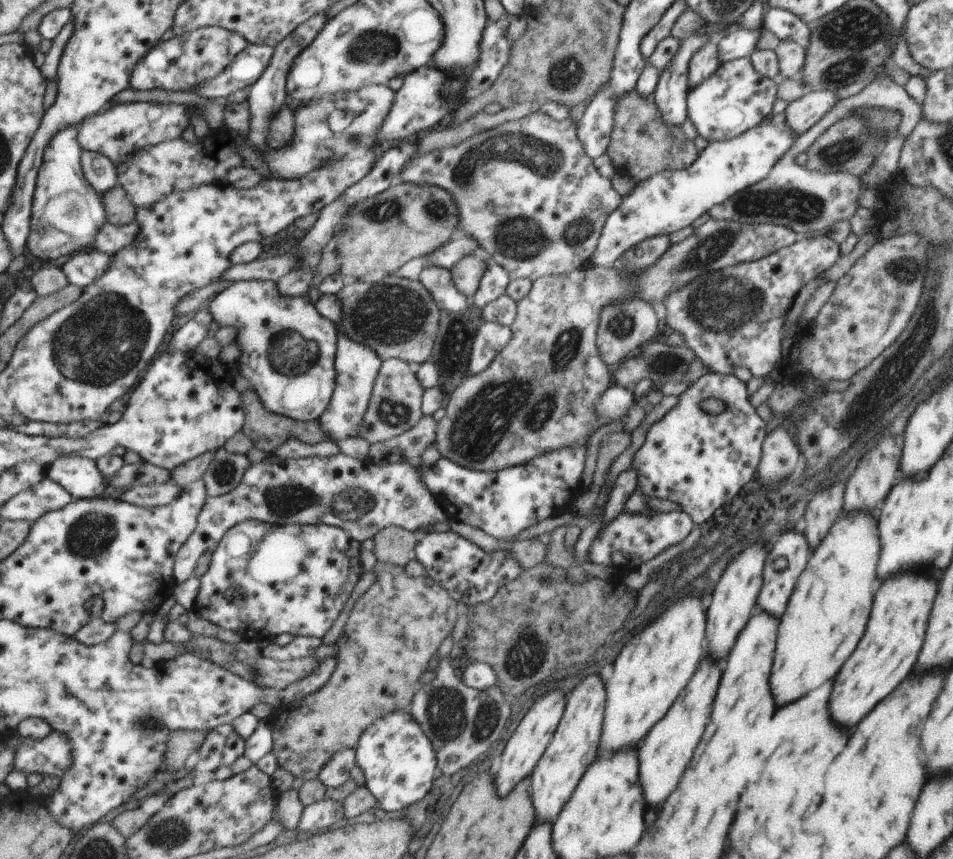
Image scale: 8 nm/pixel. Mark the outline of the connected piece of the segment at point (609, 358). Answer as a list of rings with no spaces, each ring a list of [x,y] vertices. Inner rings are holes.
[[[640,299],[614,303],[605,307],[600,314],[598,349],[599,355],[607,363],[607,366],[614,366],[616,362],[622,362],[634,348],[648,342],[658,330],[660,316],[661,313],[656,308]]]

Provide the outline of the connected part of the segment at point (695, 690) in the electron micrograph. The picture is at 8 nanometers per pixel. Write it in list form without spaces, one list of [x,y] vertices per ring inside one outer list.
[[[706,658],[704,664],[700,664],[700,672],[692,676],[692,684],[688,684],[688,692],[676,700],[676,708],[664,715],[664,720],[660,719],[660,724],[656,723],[656,728],[651,728],[648,740],[642,740],[638,746],[638,757],[640,772],[644,770],[644,792],[648,792],[648,804],[658,806],[662,804],[670,792],[676,788],[682,772],[686,770],[688,762],[692,760],[694,748],[698,746],[704,728],[710,720],[710,710],[712,702],[720,684],[720,666],[716,660]]]

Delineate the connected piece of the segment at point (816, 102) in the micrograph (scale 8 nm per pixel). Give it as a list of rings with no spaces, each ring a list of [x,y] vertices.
[[[837,90],[810,91],[799,99],[787,103],[783,112],[785,124],[796,137],[814,126],[837,102]]]

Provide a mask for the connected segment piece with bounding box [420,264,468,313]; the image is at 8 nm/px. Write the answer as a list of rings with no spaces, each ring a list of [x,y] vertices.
[[[425,264],[420,280],[424,288],[431,292],[431,296],[444,308],[444,312],[465,312],[468,305],[464,294],[456,288],[455,280],[452,280],[450,269],[436,268]]]

